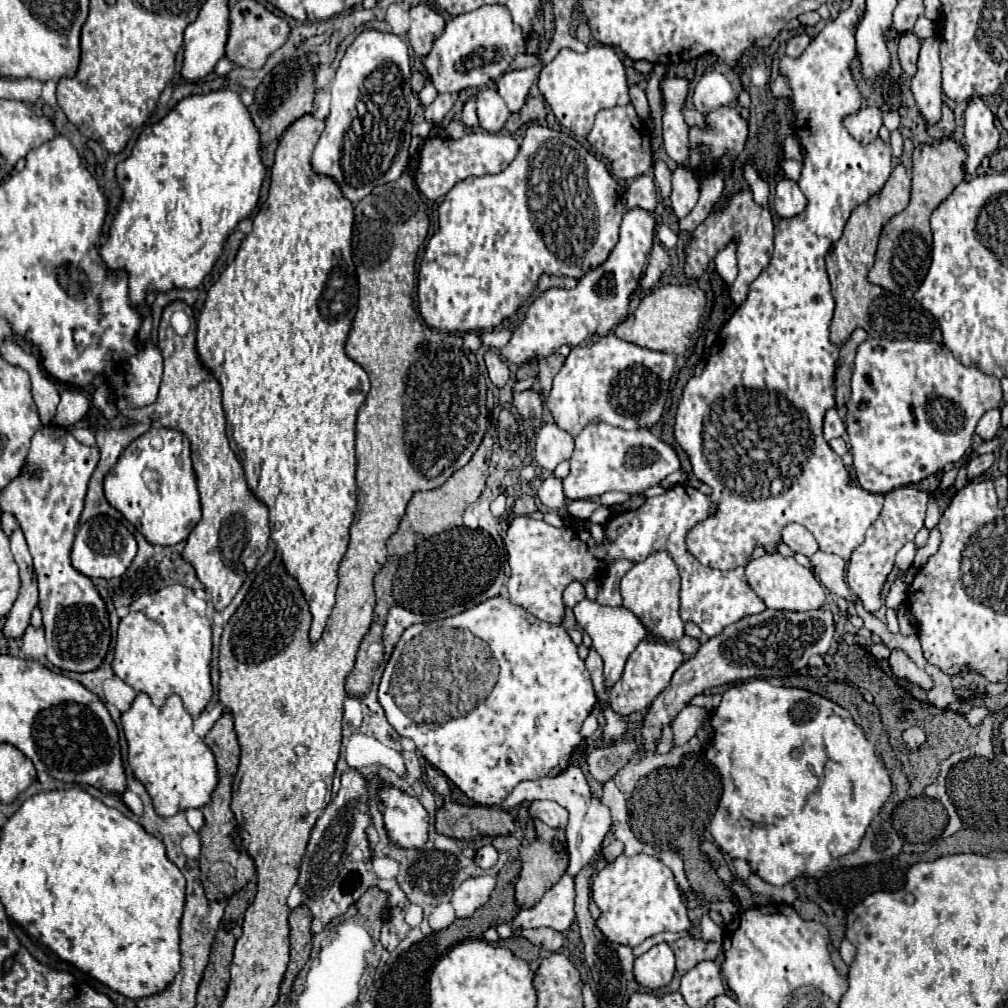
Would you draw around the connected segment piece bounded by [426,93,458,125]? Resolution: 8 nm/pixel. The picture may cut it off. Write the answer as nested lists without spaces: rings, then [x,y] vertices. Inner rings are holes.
[[[440,93],[436,101],[426,107],[426,119],[434,121],[434,125],[440,125],[444,115],[452,109],[452,97],[458,97],[458,93]]]

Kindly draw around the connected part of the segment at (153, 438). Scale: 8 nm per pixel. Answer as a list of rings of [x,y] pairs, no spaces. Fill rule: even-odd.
[[[154,425],[124,449],[116,467],[104,477],[104,495],[148,543],[176,545],[184,541],[202,517],[188,437],[180,431]]]

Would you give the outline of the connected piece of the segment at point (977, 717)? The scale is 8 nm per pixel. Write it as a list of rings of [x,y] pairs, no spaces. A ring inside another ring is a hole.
[[[972,707],[968,713],[966,713],[966,719],[970,721],[970,725],[978,725],[984,721],[984,717],[990,713],[988,707]]]

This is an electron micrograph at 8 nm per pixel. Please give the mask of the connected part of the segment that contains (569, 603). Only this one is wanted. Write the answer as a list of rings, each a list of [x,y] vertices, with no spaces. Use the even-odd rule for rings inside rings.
[[[572,581],[572,583],[566,587],[566,591],[564,591],[564,603],[566,603],[566,607],[568,607],[568,609],[574,609],[574,605],[576,605],[578,601],[582,601],[582,599],[586,599],[584,585],[580,585],[578,581]]]

